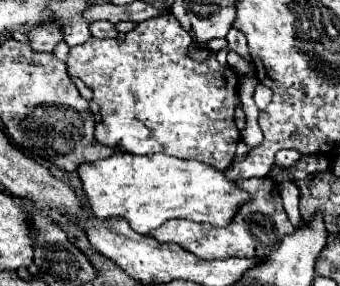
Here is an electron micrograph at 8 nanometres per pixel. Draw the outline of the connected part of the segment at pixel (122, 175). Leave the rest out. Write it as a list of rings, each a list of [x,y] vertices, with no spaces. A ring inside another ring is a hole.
[[[113,153],[107,159],[81,165],[79,177],[83,181],[83,189],[87,193],[87,199],[91,203],[91,211],[95,217],[101,217],[101,219],[123,217],[129,221],[129,225],[137,233],[153,233],[167,219],[177,219],[177,217],[225,227],[227,223],[231,223],[231,219],[239,211],[239,207],[243,203],[251,201],[251,195],[245,189],[241,189],[235,181],[227,179],[215,167],[207,167],[201,161],[185,161],[185,159],[177,159],[177,157],[167,157],[161,153],[157,153],[157,155]]]

